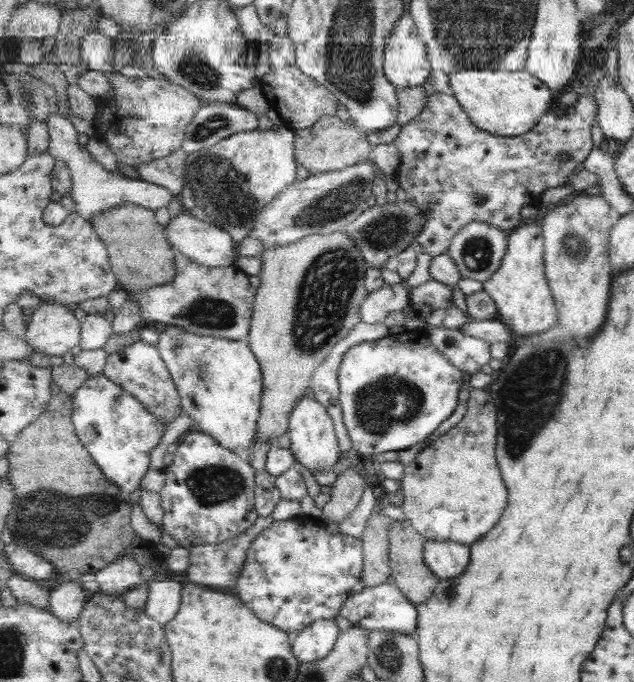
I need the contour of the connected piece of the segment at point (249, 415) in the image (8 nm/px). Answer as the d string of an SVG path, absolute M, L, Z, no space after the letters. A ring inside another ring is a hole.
M167 325L160 334L157 348L176 381L184 412L195 421L193 430L207 432L219 445L249 457L255 449L258 433L264 373L247 341L201 336L179 326ZM187 344L193 346L193 356L181 356L181 348Z

